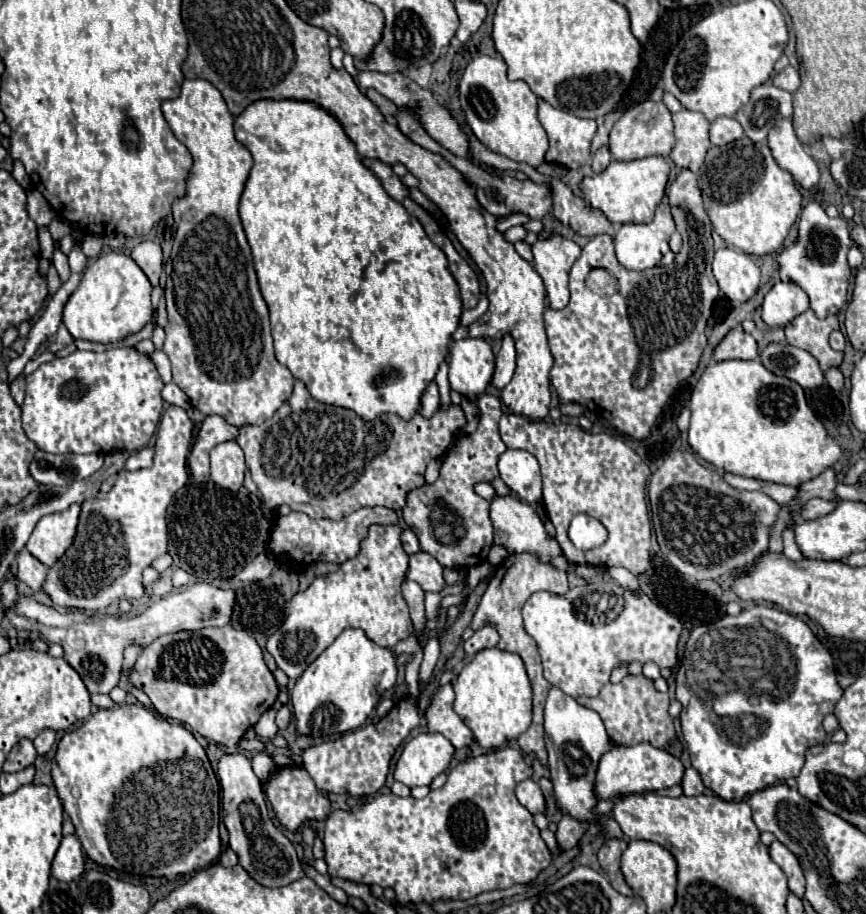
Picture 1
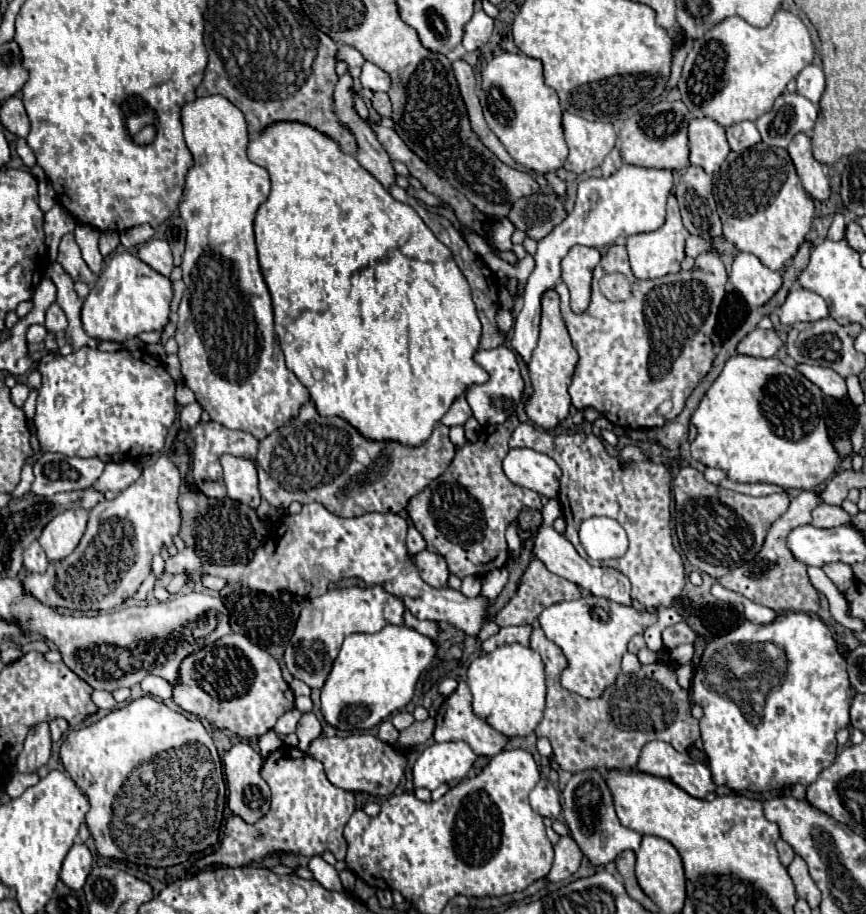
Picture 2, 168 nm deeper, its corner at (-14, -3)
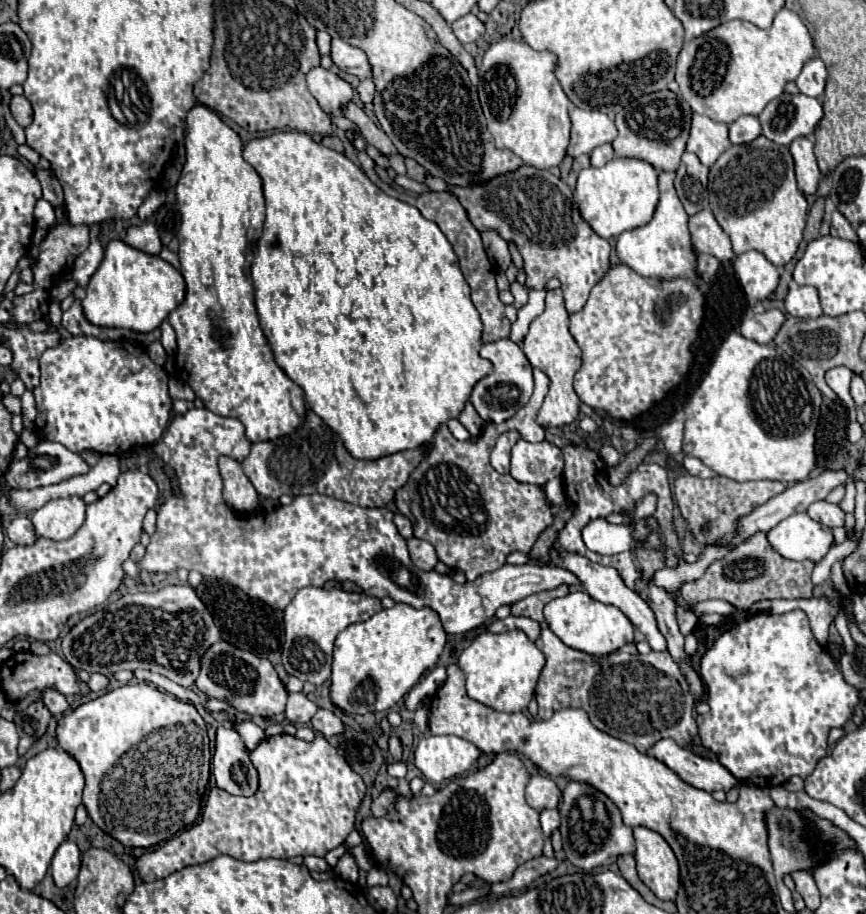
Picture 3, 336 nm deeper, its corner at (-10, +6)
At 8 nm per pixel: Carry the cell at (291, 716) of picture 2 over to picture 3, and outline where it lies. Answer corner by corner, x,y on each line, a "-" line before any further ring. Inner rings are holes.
290,693
286,705
286,719
290,723
308,723
318,707
304,693

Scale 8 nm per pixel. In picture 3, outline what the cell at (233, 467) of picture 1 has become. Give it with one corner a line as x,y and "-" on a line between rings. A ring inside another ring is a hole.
222,455
218,459
218,469
224,481
224,499
236,511
254,511
258,509
258,493
254,485
244,475
238,461

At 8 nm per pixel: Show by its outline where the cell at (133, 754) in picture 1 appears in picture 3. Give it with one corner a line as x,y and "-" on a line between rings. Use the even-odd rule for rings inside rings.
144,681
116,687
64,715
56,727
58,743
76,757
86,777
84,805
92,821
126,847
154,847
162,839
190,827
204,799
210,779
210,745
206,723
192,703
158,691

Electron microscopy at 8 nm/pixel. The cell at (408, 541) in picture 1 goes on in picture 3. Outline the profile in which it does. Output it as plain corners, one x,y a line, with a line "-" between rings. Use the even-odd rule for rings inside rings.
396,513
396,515
394,515
394,525
398,527
398,533
400,533
404,539
410,539
410,537
412,537
412,523
410,523
408,517

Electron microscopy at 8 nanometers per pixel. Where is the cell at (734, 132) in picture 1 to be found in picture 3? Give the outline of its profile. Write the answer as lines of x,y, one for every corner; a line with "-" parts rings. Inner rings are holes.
754,115
738,117
734,123
728,125
728,129
730,129
730,141
732,143
750,143
762,133
760,121

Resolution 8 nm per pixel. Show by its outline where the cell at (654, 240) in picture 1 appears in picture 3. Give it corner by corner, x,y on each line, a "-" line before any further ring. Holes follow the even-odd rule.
660,173
658,189
660,189
660,199
658,199
654,217
646,225
636,227
632,231
624,231
618,237
618,243
616,243
618,259
642,277
652,277
662,281
672,281
682,277
682,279
698,281
696,253
694,253
690,231
688,231
688,213
684,211
676,195
674,173

